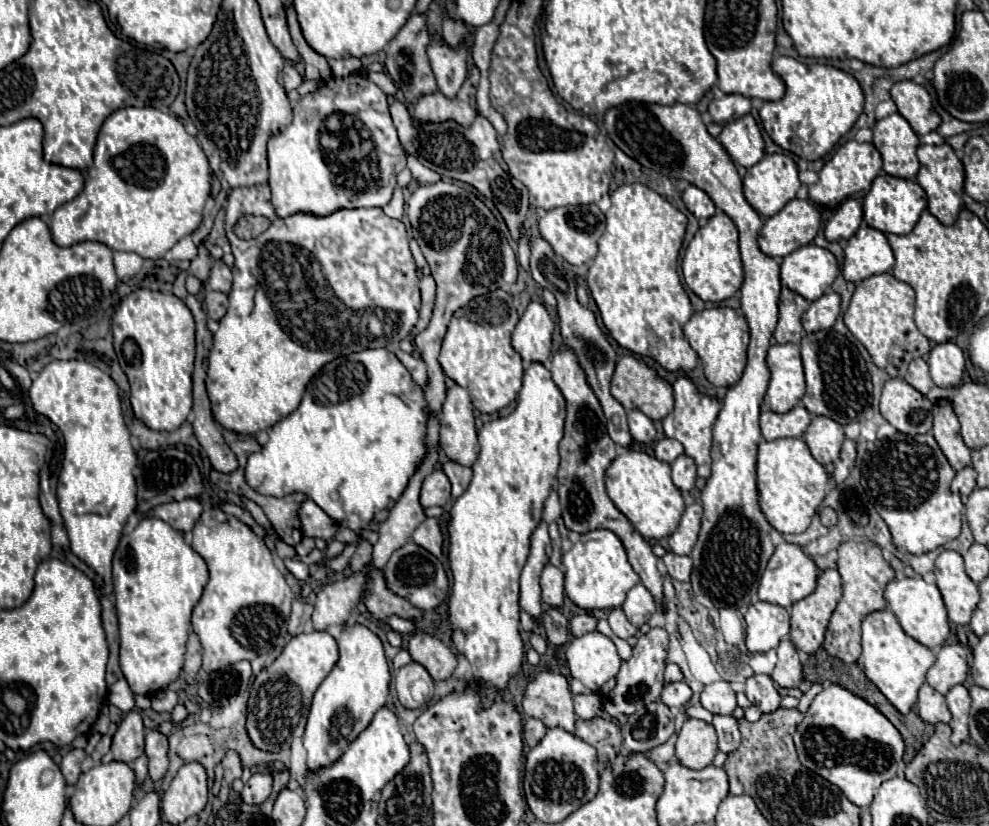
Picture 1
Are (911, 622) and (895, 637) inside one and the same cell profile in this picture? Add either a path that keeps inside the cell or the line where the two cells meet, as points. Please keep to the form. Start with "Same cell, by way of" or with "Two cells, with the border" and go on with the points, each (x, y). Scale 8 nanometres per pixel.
Two cells, with the border (888, 608), (894, 612), (902, 629), (910, 637), (916, 639), (918, 643), (925, 645), (928, 649), (936, 651)

